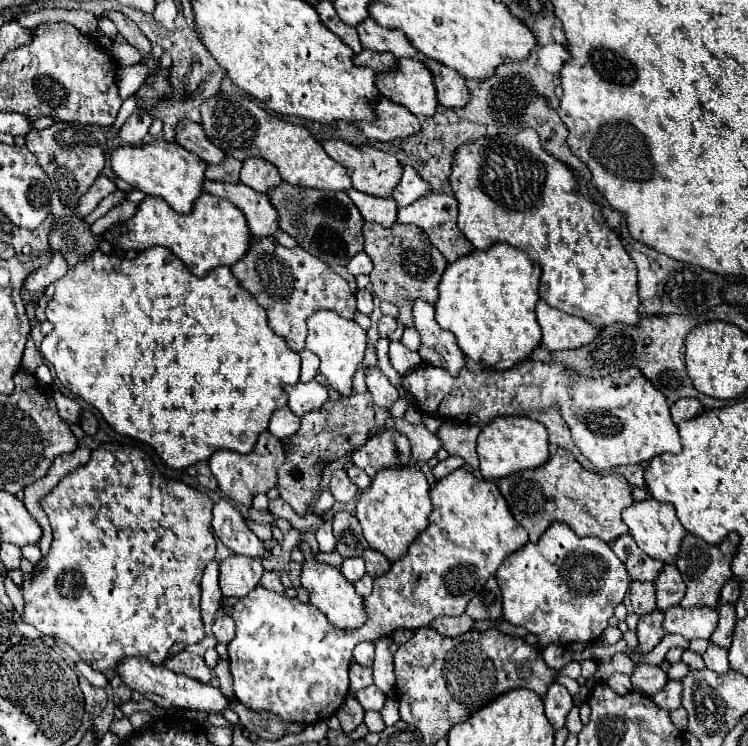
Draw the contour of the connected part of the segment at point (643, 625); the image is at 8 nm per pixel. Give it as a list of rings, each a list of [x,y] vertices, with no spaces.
[[[659,609],[647,613],[647,615],[643,615],[639,619],[639,625],[637,625],[639,647],[637,647],[637,651],[647,653],[647,651],[651,651],[661,641],[661,637],[665,635],[665,631],[663,631],[663,619],[665,617],[663,617],[663,613]]]

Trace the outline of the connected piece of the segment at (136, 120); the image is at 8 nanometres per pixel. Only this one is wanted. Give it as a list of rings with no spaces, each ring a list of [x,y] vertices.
[[[135,111],[121,127],[121,135],[119,135],[121,141],[127,145],[139,145],[149,133],[151,123],[153,123],[153,115],[145,111]]]

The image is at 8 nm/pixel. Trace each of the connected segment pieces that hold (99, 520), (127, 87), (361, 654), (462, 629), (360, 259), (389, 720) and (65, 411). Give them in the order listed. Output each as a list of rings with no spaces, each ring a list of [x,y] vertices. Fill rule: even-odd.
[[[103,443],[91,453],[91,461],[87,465],[83,465],[83,467],[75,469],[73,473],[69,473],[67,477],[63,477],[63,481],[59,481],[59,485],[49,495],[45,495],[39,503],[41,503],[41,509],[47,513],[49,523],[53,527],[53,543],[51,543],[49,553],[41,561],[35,563],[33,573],[23,579],[23,585],[21,585],[21,595],[25,599],[25,609],[21,615],[23,623],[33,625],[45,637],[57,637],[59,641],[67,643],[69,647],[73,647],[79,653],[81,661],[85,661],[99,673],[117,669],[119,663],[127,657],[145,657],[147,661],[161,665],[167,659],[169,649],[175,643],[193,645],[205,637],[201,609],[199,609],[201,577],[203,577],[203,569],[207,567],[207,563],[211,563],[215,559],[215,537],[211,533],[213,501],[205,493],[201,493],[181,481],[163,477],[159,473],[157,465],[149,459],[149,455],[137,447]]]
[[[131,65],[118,69],[116,73],[116,83],[119,95],[123,99],[131,97],[139,87],[143,87],[145,79],[147,79],[148,69],[142,65]]]
[[[363,641],[363,643],[359,643],[357,647],[355,647],[355,651],[353,651],[353,657],[355,657],[355,661],[359,663],[359,665],[365,665],[365,667],[371,667],[373,665],[373,643],[369,643],[369,641]]]
[[[459,615],[459,617],[441,617],[439,621],[435,621],[433,629],[445,637],[457,637],[457,635],[471,631],[473,625],[475,625],[475,621],[471,617]]]
[[[357,253],[355,257],[351,257],[351,261],[347,263],[347,271],[351,273],[351,275],[369,275],[371,273],[371,269],[373,269],[373,263],[371,263],[371,259],[367,257],[367,253]]]
[[[393,695],[387,697],[385,707],[381,709],[381,717],[383,717],[385,725],[393,725],[393,723],[399,721],[399,705],[397,705],[397,703],[399,703],[399,701],[397,701]]]
[[[55,387],[55,391],[53,391],[53,401],[55,401],[57,409],[59,409],[59,415],[61,415],[67,423],[77,423],[81,409],[79,409],[79,405],[77,405],[73,399],[65,397],[65,395]]]

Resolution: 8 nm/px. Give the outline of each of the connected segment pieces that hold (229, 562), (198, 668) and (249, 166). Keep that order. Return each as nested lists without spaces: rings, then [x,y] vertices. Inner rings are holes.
[[[231,555],[219,565],[219,585],[225,597],[245,597],[259,585],[261,575],[261,561],[245,555]]]
[[[181,651],[173,657],[169,657],[163,667],[171,669],[173,673],[181,673],[181,675],[187,675],[191,679],[197,679],[197,681],[203,681],[203,683],[209,683],[211,677],[213,677],[213,671],[205,665],[203,657],[197,657],[189,651]]]
[[[245,159],[243,169],[241,169],[241,183],[247,187],[267,193],[269,189],[277,187],[281,183],[279,171],[265,159]]]

